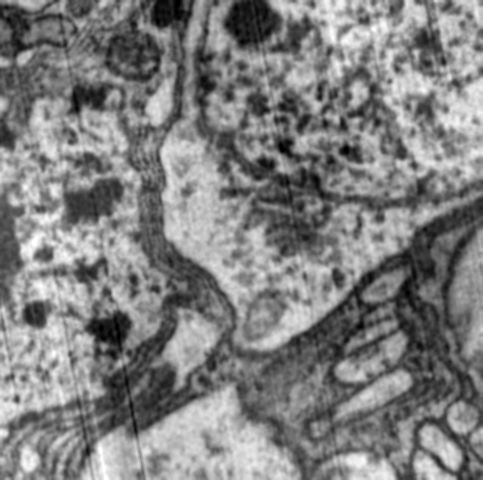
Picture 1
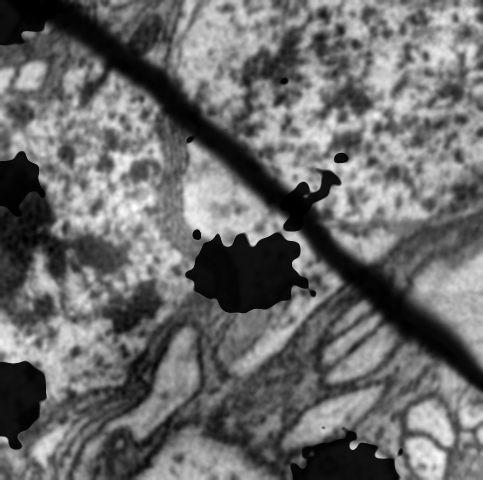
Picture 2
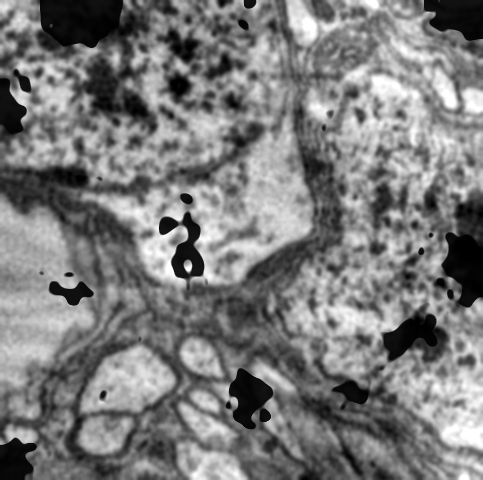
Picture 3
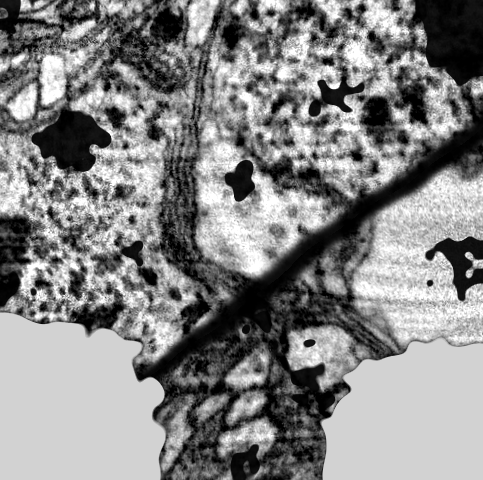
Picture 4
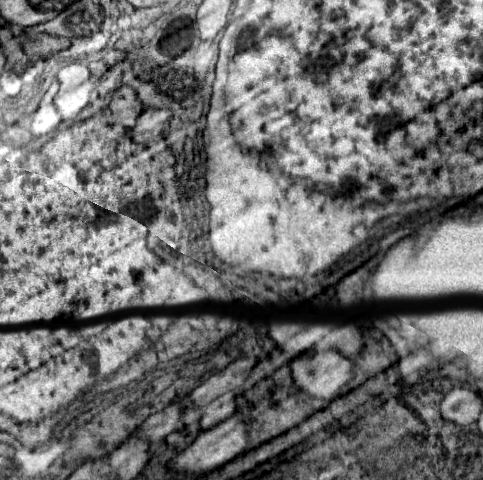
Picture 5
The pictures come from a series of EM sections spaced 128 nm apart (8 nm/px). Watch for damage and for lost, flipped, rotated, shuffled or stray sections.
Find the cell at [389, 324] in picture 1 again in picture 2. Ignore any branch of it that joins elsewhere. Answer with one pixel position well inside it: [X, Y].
[332, 351]

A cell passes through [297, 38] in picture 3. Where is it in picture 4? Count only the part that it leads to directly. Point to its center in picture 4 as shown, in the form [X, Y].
[202, 12]

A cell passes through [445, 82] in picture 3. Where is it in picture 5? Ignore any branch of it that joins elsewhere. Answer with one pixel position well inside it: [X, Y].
[75, 83]

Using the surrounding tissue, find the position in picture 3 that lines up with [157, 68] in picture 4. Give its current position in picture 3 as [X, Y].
[333, 57]

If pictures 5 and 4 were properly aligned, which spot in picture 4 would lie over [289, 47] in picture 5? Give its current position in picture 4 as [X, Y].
[283, 41]

